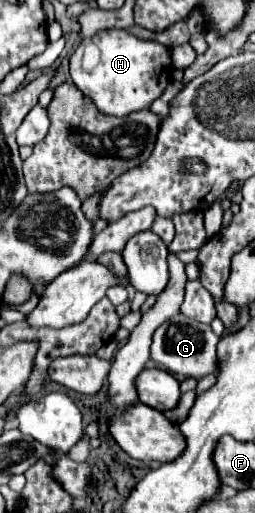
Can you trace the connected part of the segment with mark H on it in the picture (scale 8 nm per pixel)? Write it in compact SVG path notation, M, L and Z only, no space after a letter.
M125 30L97 32L91 38L83 38L79 48L71 56L71 80L73 84L95 102L103 114L127 116L131 112L147 110L171 82L173 62L171 50L159 42L141 40Z

